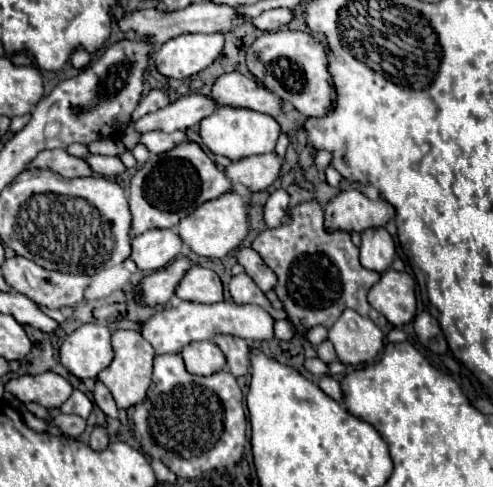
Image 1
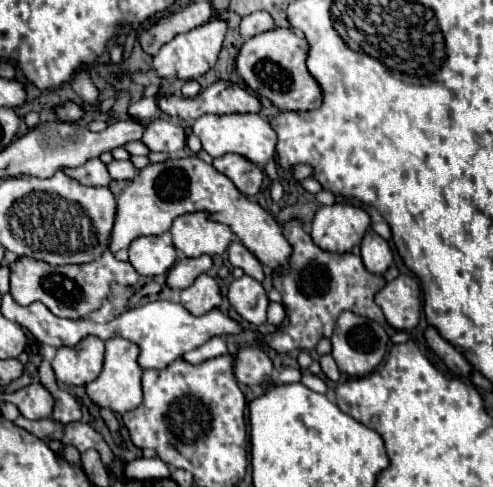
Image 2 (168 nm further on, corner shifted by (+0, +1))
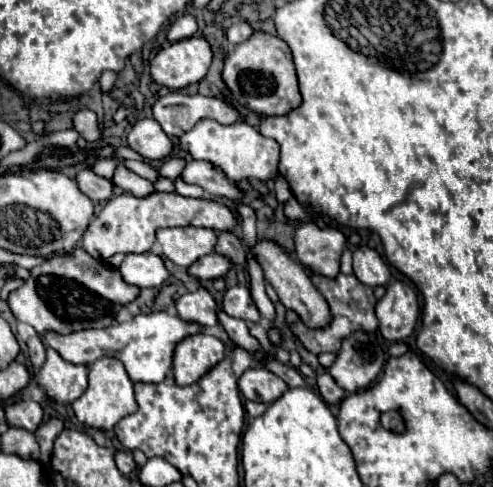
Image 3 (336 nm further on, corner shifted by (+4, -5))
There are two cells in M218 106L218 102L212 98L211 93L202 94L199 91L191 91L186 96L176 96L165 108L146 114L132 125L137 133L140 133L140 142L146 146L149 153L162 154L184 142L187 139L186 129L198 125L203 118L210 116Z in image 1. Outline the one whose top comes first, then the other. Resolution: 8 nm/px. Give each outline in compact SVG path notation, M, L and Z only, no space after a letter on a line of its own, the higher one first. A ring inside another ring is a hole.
M191 91L186 96L176 96L165 108L146 114L132 125L140 135L153 130L168 133L176 130L186 131L187 128L198 125L206 116L210 116L218 106L211 93Z
M153 130L142 134L140 142L146 146L149 153L162 154L172 150L175 146L186 140L185 131L176 130L175 132L163 132L163 130Z

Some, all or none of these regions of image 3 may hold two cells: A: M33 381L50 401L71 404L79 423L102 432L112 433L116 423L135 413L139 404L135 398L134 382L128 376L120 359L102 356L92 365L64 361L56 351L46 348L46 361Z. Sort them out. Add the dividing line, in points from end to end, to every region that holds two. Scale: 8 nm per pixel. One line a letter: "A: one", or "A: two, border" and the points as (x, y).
A: two, border (89, 365), (87, 374), (88, 384), (83, 392), (70, 403)

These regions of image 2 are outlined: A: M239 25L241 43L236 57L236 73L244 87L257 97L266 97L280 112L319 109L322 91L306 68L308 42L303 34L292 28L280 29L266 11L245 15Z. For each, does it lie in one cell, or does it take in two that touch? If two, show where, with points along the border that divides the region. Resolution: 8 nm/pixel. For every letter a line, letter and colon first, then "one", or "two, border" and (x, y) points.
A: two, border (276, 27), (274, 26), (269, 30), (259, 32), (241, 41)

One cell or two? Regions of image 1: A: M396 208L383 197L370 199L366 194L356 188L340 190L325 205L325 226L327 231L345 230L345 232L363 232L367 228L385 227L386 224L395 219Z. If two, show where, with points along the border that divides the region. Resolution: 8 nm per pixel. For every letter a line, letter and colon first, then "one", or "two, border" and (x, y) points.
A: one

